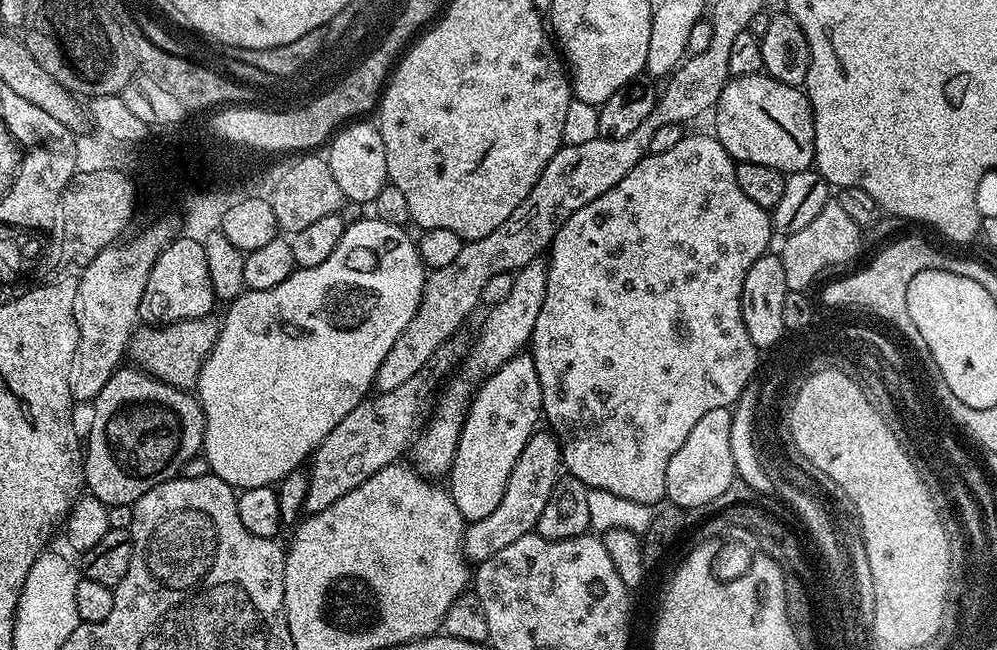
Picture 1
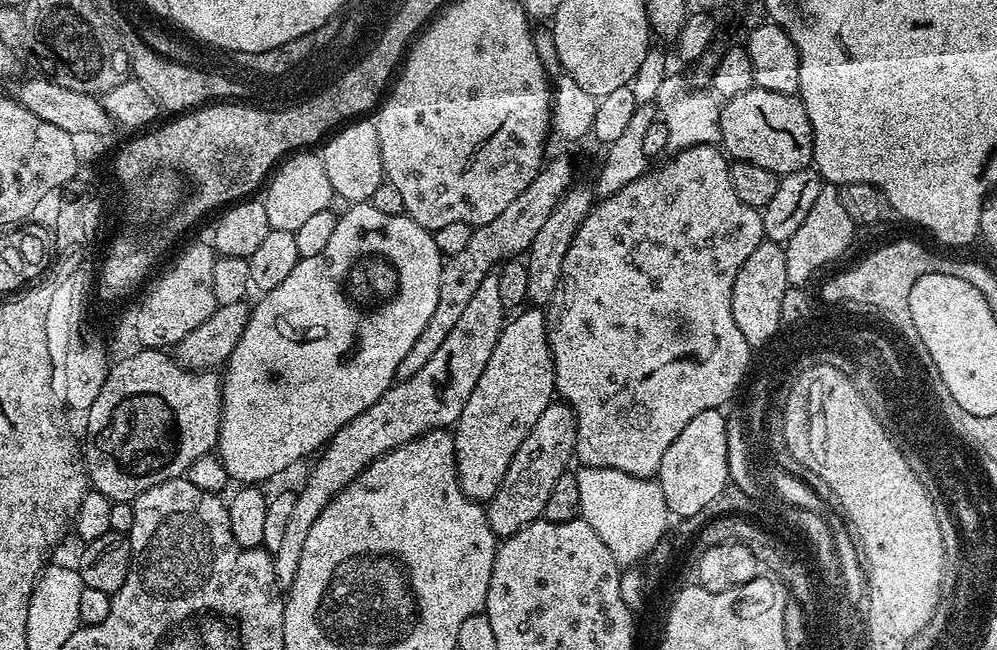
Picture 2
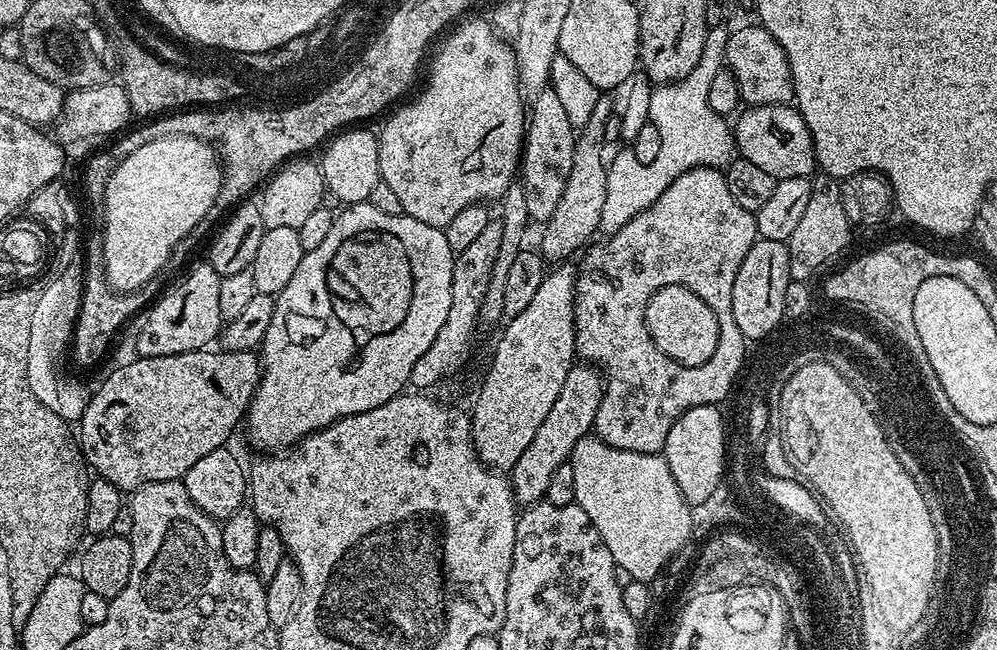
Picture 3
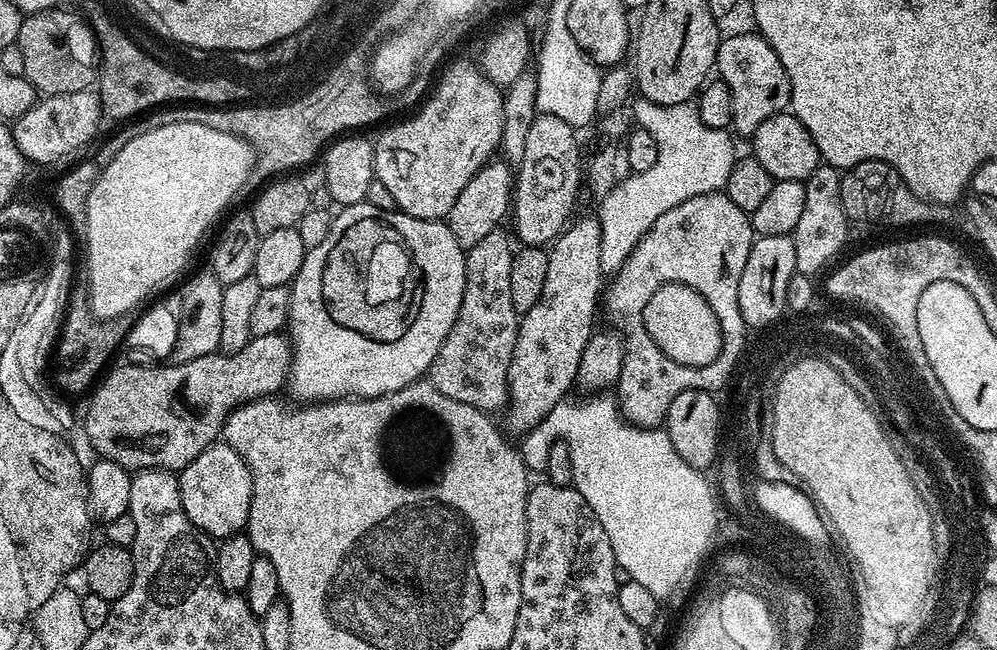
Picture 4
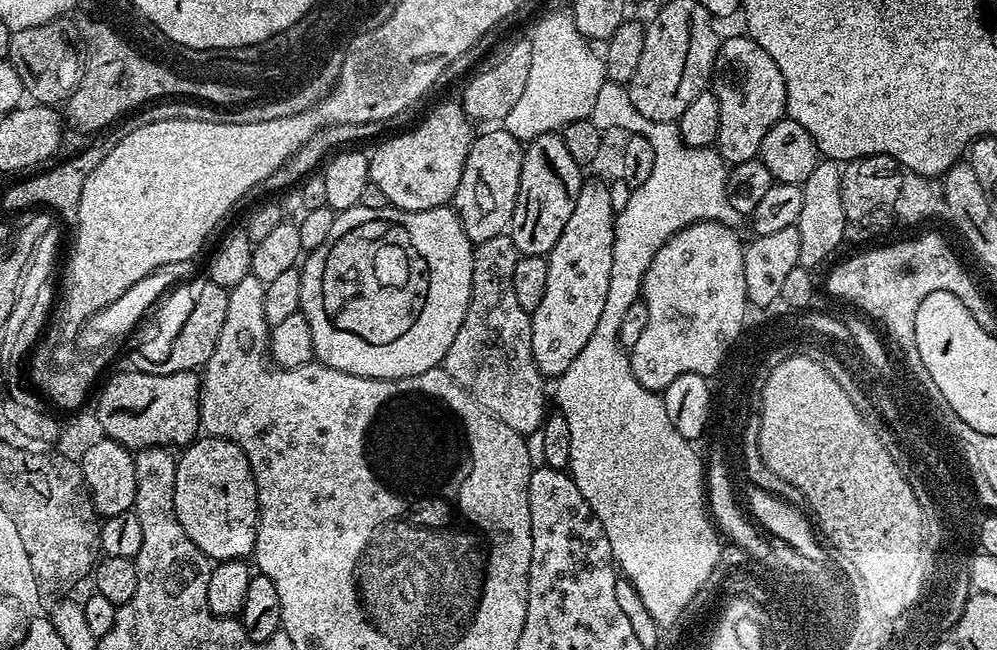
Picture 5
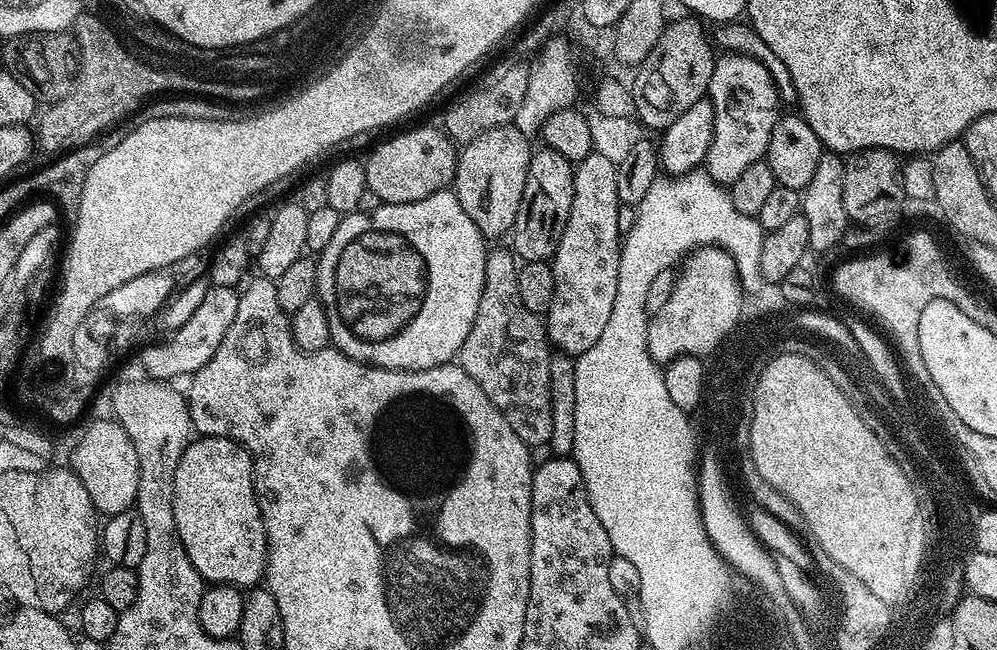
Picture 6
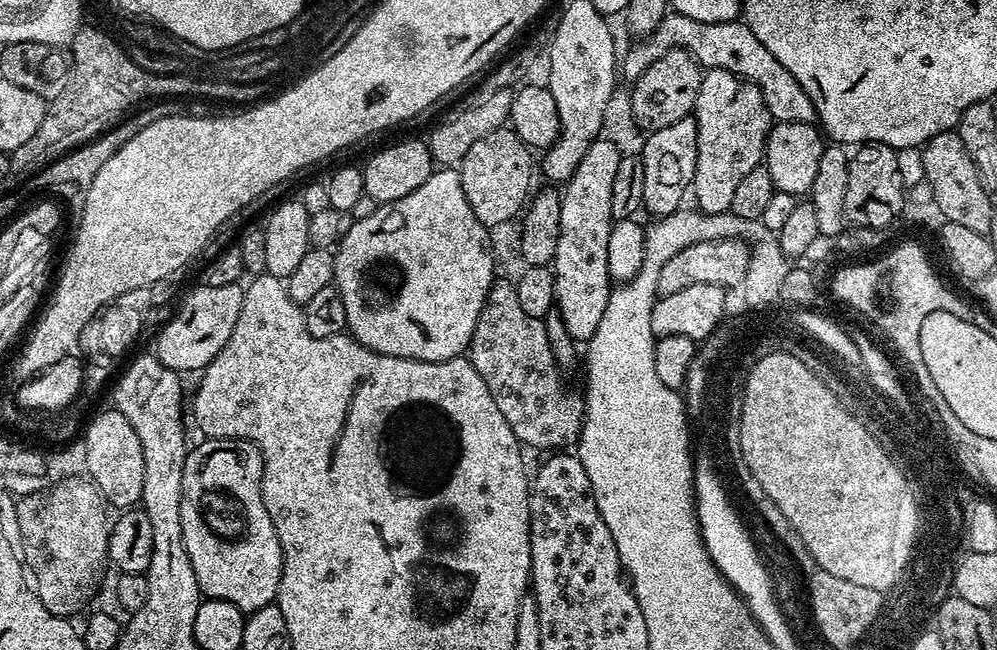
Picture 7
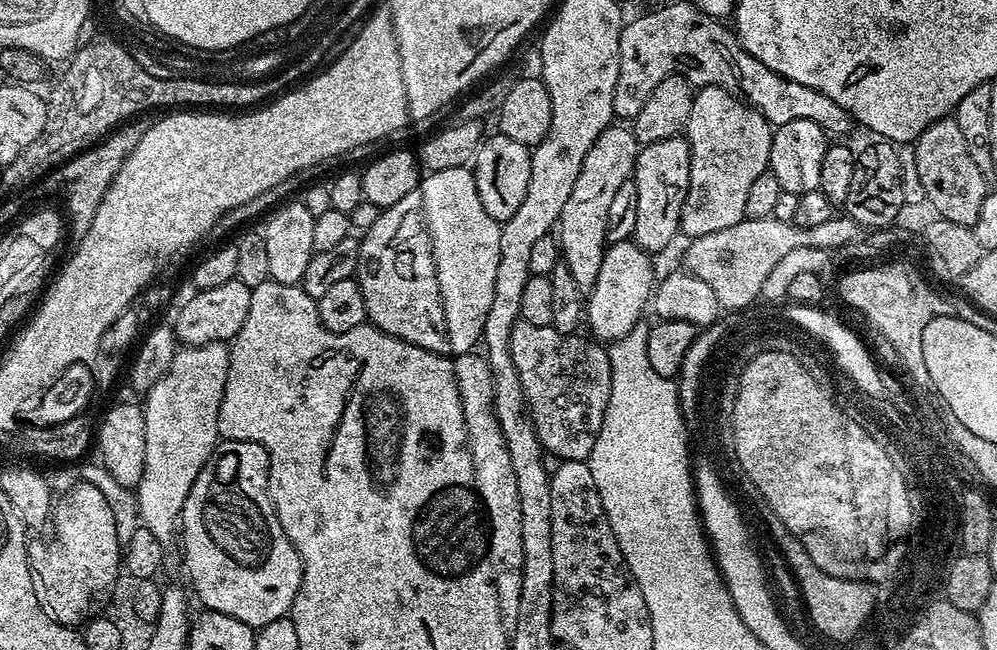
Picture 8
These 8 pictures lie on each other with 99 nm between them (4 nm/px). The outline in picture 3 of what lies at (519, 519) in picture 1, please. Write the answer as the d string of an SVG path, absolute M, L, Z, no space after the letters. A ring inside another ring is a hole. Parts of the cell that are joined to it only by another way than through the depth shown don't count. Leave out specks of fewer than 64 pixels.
M587 362L573 363L566 381L562 384L562 391L558 394L557 401L546 414L545 421L538 426L533 441L526 446L526 450L512 467L510 483L519 505L531 506L541 503L547 497L554 470L558 470L558 466L567 463L572 457L573 448L577 442L591 433L603 392L603 375L595 365Z

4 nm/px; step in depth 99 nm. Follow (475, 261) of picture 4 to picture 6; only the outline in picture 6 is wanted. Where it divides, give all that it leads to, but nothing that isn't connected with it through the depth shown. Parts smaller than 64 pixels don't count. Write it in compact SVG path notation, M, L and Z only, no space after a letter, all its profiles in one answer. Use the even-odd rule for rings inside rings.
M504 248L488 252L478 314L474 314L474 326L470 326L466 342L462 342L458 363L486 390L486 398L504 413L514 434L524 444L544 446L552 429L550 362L553 353L548 352L550 341L541 317L522 306L522 294L518 294L518 260Z

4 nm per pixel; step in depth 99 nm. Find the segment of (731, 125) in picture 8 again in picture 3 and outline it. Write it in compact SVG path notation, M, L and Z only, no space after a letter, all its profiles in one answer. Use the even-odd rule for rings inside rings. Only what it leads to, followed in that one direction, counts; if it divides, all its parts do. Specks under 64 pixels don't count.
M753 22L741 28L733 27L728 33L724 59L738 82L740 99L745 105L793 103L796 91L792 85L790 62L774 34L767 32L763 24Z

